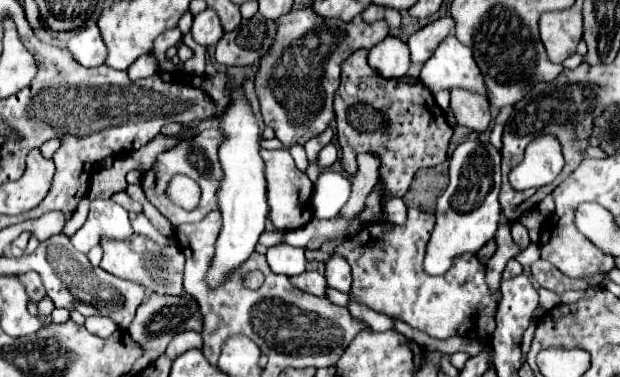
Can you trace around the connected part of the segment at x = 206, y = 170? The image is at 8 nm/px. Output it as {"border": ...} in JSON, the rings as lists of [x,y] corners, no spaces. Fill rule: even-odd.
{"border":[[[205,129],[201,131],[195,139],[189,139],[189,141],[183,141],[179,143],[175,149],[169,149],[165,153],[161,153],[153,165],[153,169],[147,173],[145,177],[145,183],[143,183],[143,191],[149,199],[149,203],[153,203],[161,215],[165,215],[173,227],[181,225],[181,223],[195,223],[195,221],[201,221],[205,217],[205,213],[217,209],[217,199],[215,199],[215,191],[217,191],[217,185],[221,181],[221,165],[219,165],[219,159],[217,159],[217,147],[221,143],[223,135],[221,131],[217,129]],[[173,175],[189,175],[193,181],[199,183],[201,187],[201,203],[197,205],[197,209],[193,211],[185,211],[181,207],[177,207],[175,203],[169,203],[169,197],[165,195],[167,191],[167,185],[169,185],[169,179],[173,179]]]}

